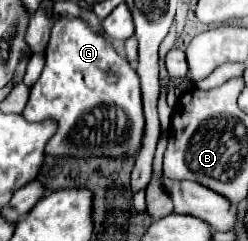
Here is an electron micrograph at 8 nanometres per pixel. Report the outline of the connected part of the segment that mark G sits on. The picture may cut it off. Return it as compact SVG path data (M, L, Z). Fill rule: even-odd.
M79 18L59 20L51 30L51 38L45 48L45 68L41 72L41 78L31 86L31 96L23 110L23 116L25 120L31 122L45 118L55 118L59 122L57 134L47 144L47 154L51 156L89 158L89 156L137 154L143 138L143 110L137 72L115 50L109 38L91 30L83 20Z

